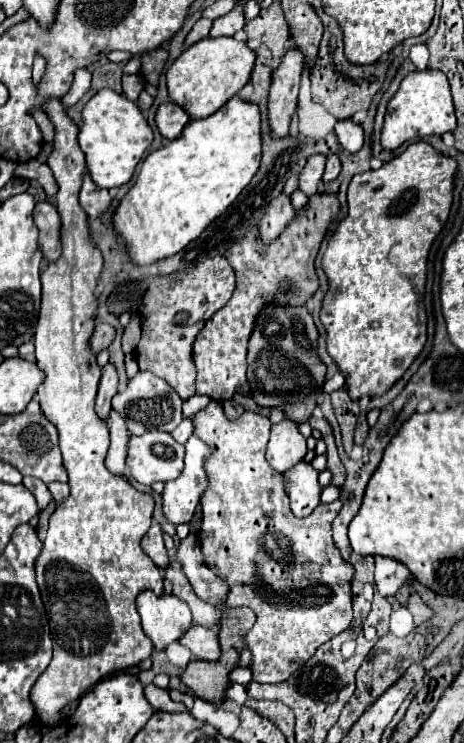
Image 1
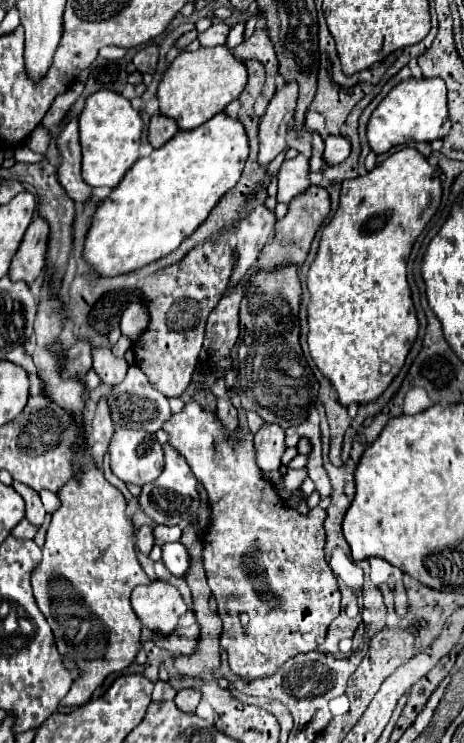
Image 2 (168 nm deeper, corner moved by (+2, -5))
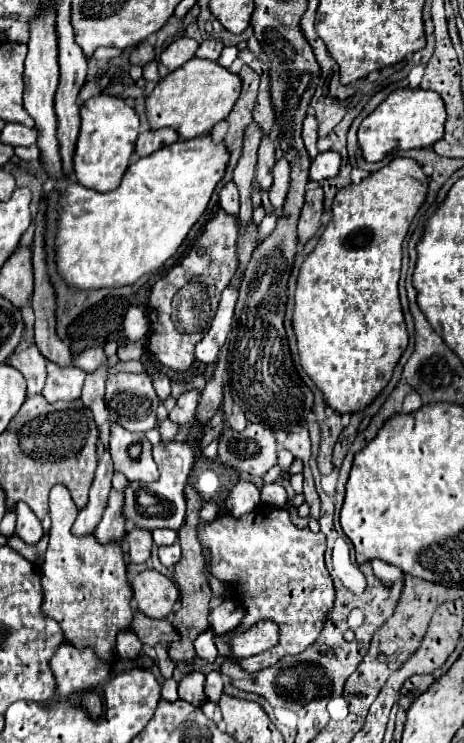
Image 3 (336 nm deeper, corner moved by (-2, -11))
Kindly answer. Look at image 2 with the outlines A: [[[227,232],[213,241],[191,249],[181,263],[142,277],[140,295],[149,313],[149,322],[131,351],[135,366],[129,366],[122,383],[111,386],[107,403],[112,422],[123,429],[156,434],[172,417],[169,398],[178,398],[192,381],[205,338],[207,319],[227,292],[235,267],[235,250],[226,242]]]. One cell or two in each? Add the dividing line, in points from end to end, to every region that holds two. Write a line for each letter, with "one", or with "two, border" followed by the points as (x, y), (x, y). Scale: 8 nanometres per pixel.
A: two, border (135, 366), (138, 367), (157, 390), (168, 398)

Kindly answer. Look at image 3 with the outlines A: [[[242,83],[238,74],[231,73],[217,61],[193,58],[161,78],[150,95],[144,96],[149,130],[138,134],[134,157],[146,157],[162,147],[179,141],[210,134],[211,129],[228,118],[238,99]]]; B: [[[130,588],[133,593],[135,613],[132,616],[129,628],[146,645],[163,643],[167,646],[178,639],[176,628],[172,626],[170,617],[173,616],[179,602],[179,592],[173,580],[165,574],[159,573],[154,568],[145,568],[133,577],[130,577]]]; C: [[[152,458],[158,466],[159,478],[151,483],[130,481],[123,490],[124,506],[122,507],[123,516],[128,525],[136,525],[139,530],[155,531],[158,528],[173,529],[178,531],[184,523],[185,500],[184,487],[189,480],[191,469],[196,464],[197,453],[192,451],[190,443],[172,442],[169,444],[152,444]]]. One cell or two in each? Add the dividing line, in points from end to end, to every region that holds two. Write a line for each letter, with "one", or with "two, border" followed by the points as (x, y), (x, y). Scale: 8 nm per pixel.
A: two, border (149, 130), (168, 127), (179, 137)
B: two, border (135, 609), (152, 618), (169, 618)
C: one

